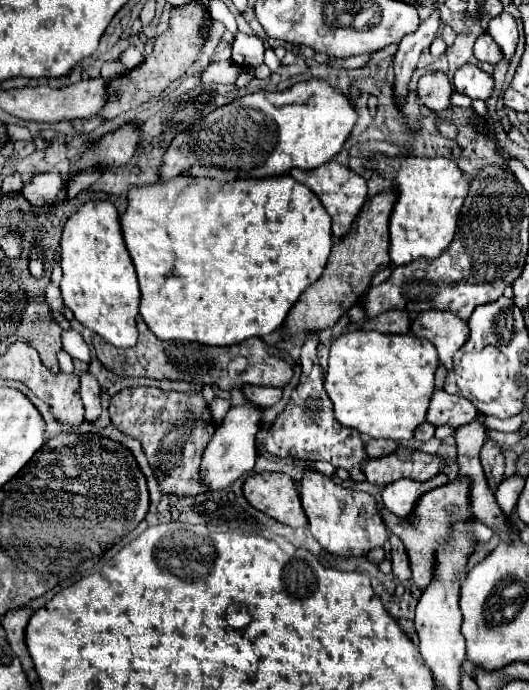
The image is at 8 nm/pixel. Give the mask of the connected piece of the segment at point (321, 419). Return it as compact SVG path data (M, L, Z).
M308 333L308 339L302 347L302 357L300 357L300 363L302 363L300 381L294 387L286 409L274 419L274 423L268 429L260 427L256 435L256 445L276 457L288 457L288 459L306 457L314 461L330 461L334 467L346 469L352 481L364 481L366 477L362 473L362 463L368 461L364 443L358 431L340 427L340 423L336 423L332 415L332 401L328 399L324 385L322 385L324 369L318 363L316 347L318 347L318 335Z

